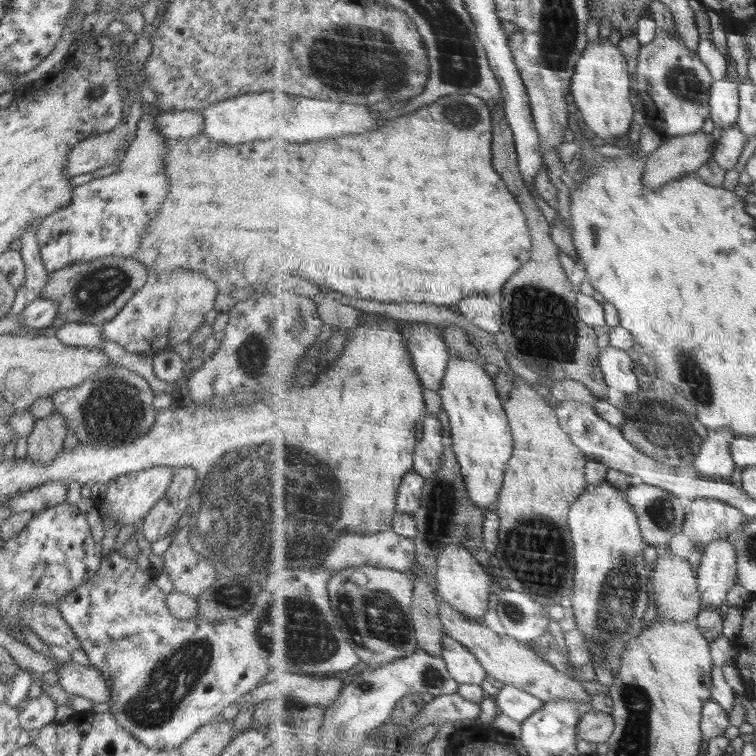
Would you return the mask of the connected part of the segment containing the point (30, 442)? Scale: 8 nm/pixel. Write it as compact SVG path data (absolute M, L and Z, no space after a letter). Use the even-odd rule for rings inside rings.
M55 411L44 418L36 418L27 438L28 458L34 462L52 462L62 452L67 432L64 416Z

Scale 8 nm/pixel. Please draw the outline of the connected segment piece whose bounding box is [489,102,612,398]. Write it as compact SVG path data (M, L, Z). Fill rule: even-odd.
M496 102L489 104L495 121L495 166L512 192L520 196L520 204L528 216L534 240L532 259L512 278L512 282L508 282L508 288L502 290L506 294L506 320L502 331L509 345L509 352L550 381L574 379L583 382L595 398L610 398L611 388L601 367L603 349L598 346L600 336L596 334L597 328L582 320L579 294L563 266L562 251L552 240L550 222L546 220L524 180L515 133L508 121L506 108L502 110L500 106L496 106Z

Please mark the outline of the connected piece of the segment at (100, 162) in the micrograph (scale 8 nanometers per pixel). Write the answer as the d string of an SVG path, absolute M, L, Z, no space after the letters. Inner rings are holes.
M112 131L82 140L68 151L66 174L74 178L112 164L122 153L126 134Z

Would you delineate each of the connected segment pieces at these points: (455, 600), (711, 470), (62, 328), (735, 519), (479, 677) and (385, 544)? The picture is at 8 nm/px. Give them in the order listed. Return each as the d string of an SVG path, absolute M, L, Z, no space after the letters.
M450 544L438 560L438 574L434 579L436 590L453 608L463 613L468 619L484 623L486 614L490 612L490 596L492 596L492 580L486 566L476 554L464 545Z
M720 428L711 430L708 440L704 442L704 450L698 453L698 458L694 462L696 471L704 479L730 480L732 474L736 472L736 460L732 456L732 440L736 439L734 430L730 428Z
M58 322L55 337L71 347L86 347L88 349L102 348L102 329L93 324L80 322Z
M700 498L688 508L683 533L702 553L718 540L730 538L742 528L745 515L734 505L714 498Z
M449 634L444 638L444 654L449 671L461 684L482 684L488 675L487 668L474 652Z
M394 528L368 535L347 534L335 543L333 550L322 560L322 566L332 570L352 569L357 564L382 567L411 574L417 564L417 541L396 533Z

